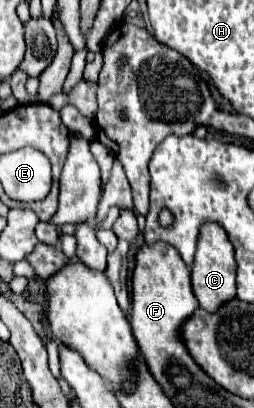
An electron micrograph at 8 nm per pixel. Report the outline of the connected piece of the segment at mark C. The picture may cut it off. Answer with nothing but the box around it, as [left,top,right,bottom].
[192,222,236,310]

